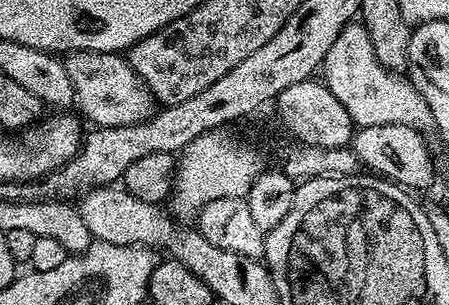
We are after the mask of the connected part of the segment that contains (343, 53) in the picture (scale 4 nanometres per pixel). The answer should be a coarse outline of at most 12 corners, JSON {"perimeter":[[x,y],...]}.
{"perimeter":[[344,26],[322,83],[359,128],[432,127],[425,98]]}

